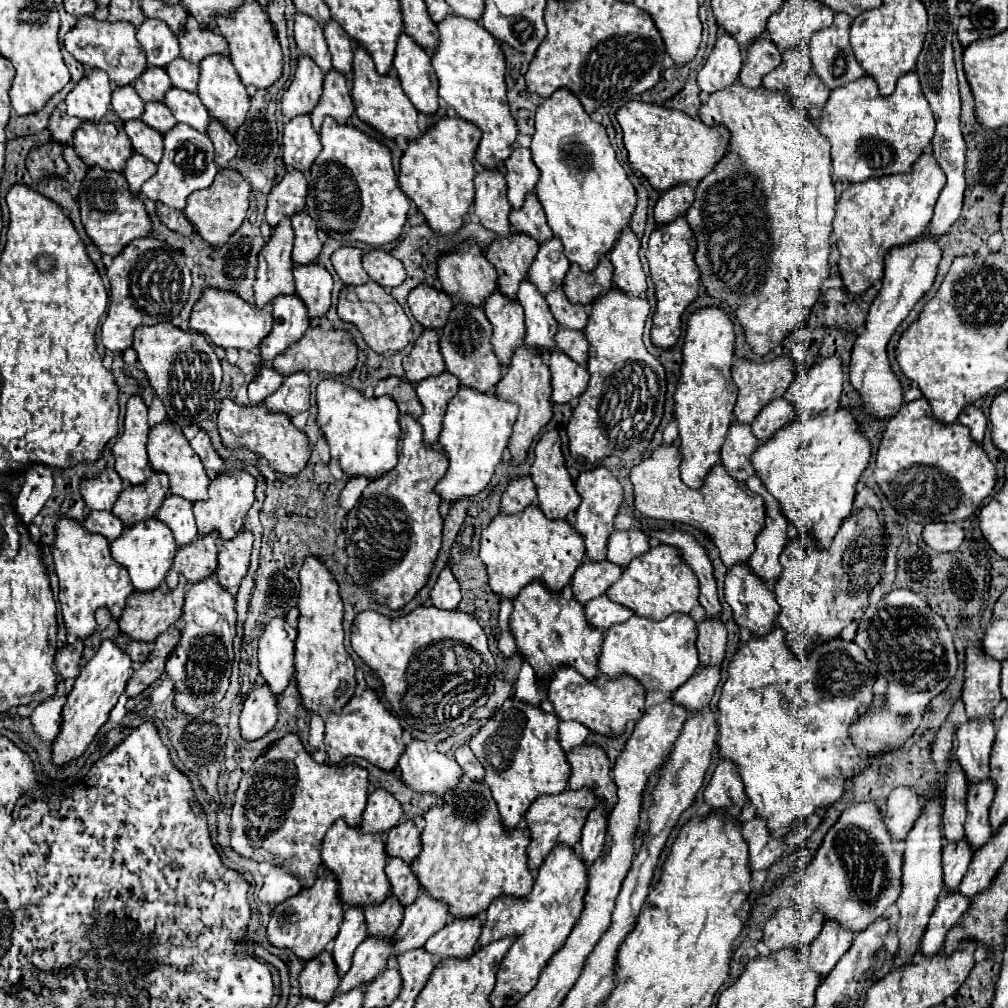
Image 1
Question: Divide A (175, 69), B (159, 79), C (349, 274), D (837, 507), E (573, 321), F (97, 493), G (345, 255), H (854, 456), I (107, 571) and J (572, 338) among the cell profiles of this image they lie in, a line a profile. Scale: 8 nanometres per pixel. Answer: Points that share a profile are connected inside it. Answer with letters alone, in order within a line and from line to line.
A
B
C G
D H
E
F
I
J

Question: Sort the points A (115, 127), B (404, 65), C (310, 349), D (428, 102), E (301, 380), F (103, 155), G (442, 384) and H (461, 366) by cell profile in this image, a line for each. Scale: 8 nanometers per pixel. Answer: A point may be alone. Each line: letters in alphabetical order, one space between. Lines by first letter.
A F
B D
C
E
G
H

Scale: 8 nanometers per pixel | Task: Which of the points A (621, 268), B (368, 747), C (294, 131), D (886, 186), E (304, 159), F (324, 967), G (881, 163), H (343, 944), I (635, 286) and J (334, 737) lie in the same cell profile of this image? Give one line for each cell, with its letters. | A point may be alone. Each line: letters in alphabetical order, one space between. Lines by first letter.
A I
B J
C E
D
F
G
H

